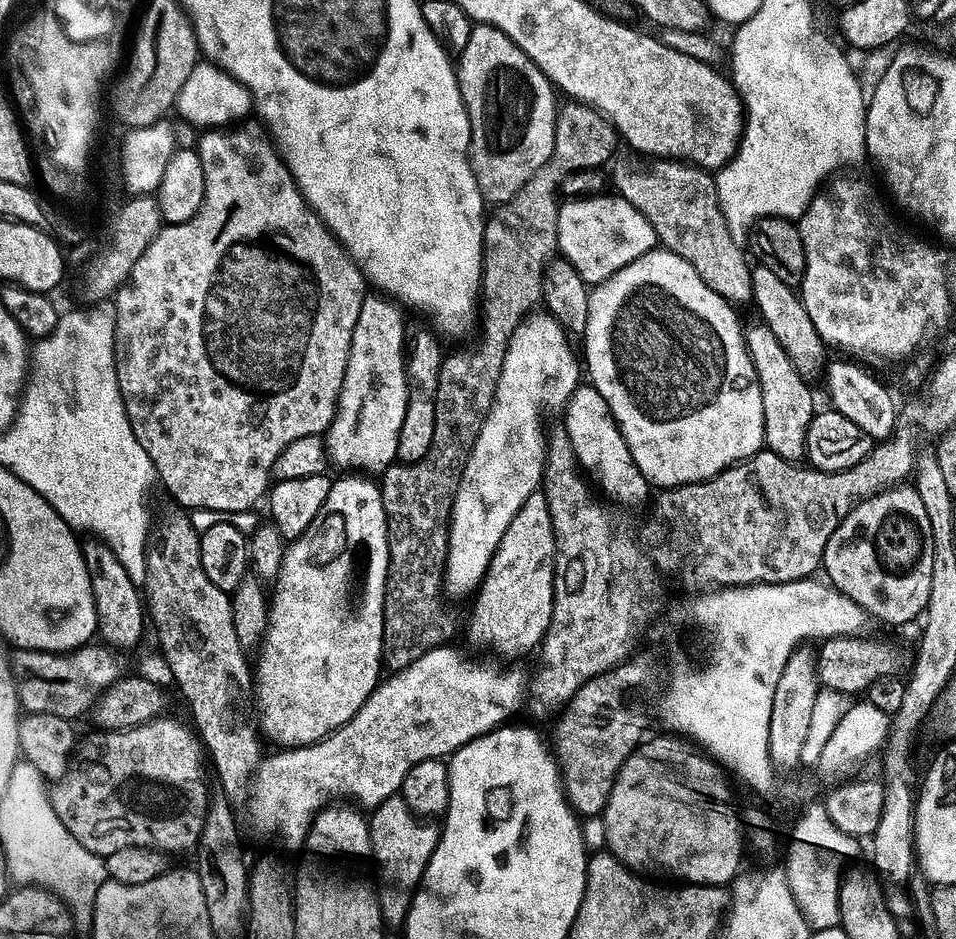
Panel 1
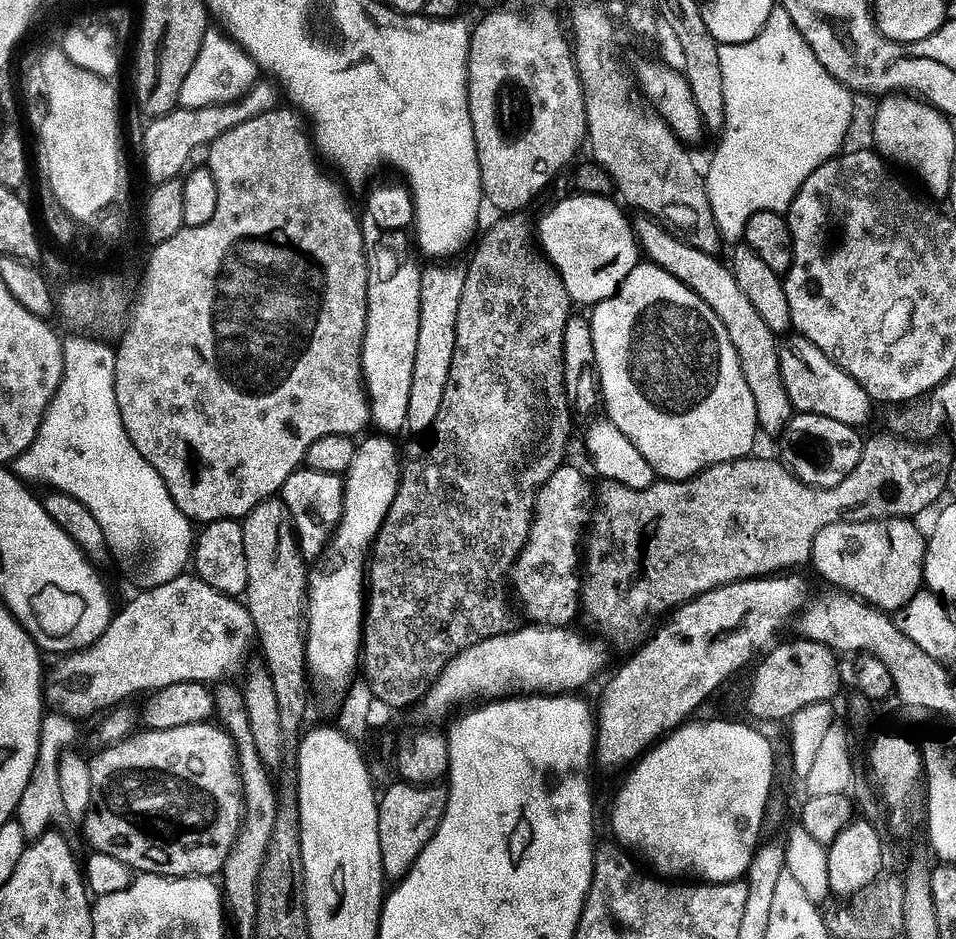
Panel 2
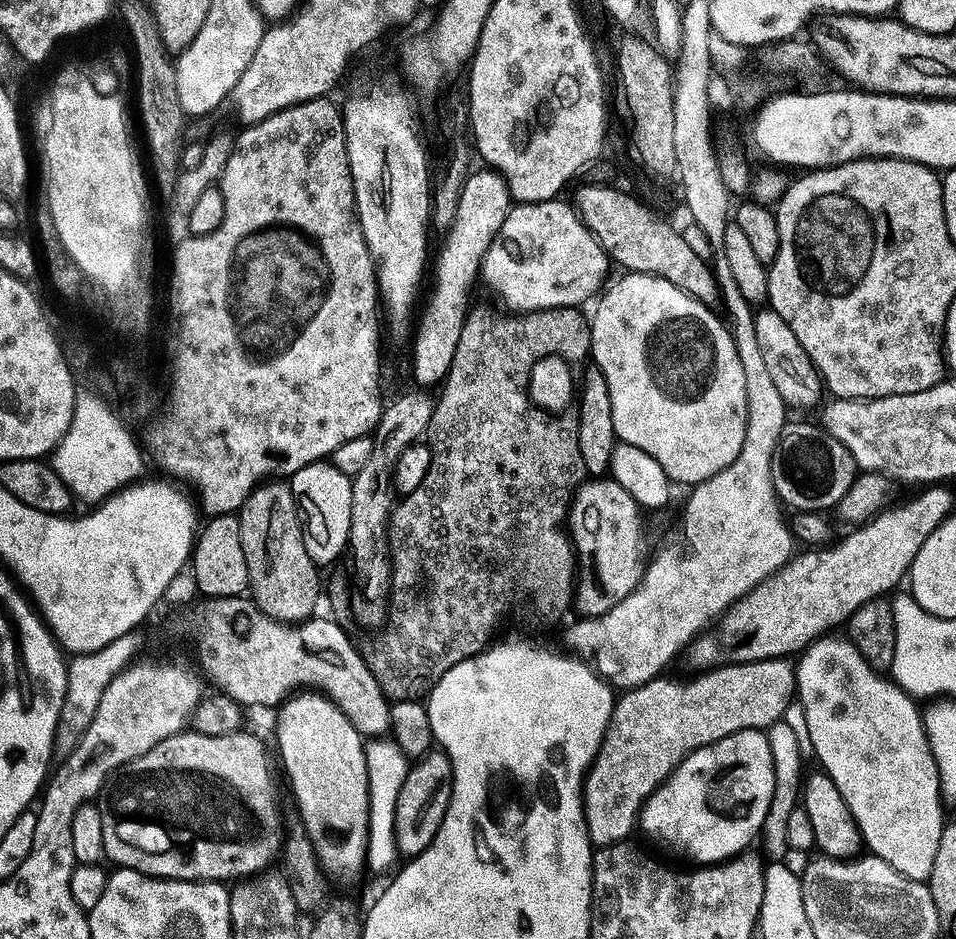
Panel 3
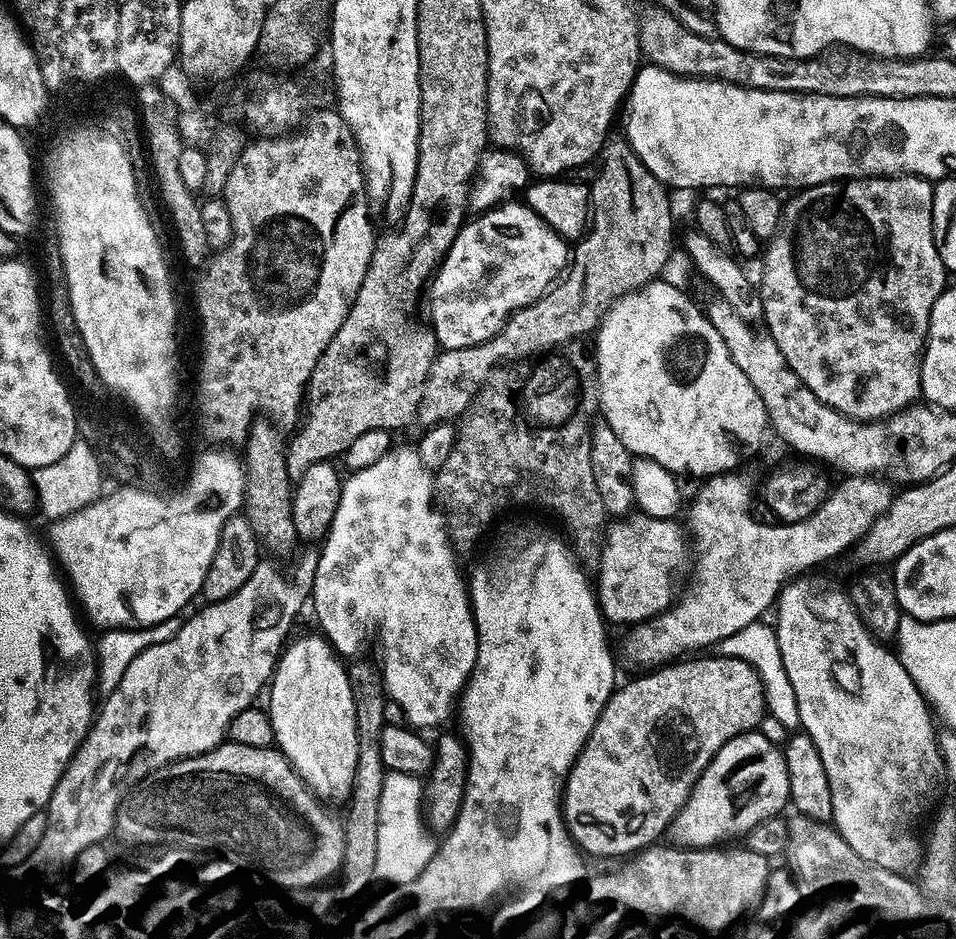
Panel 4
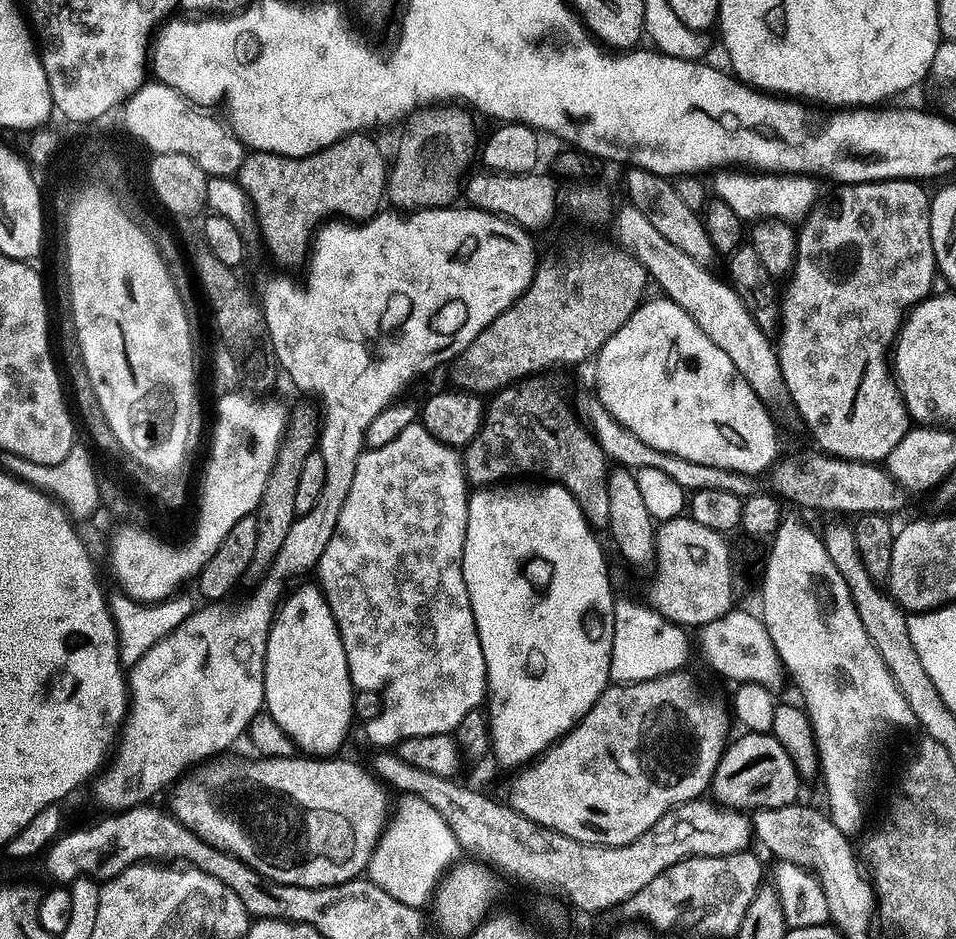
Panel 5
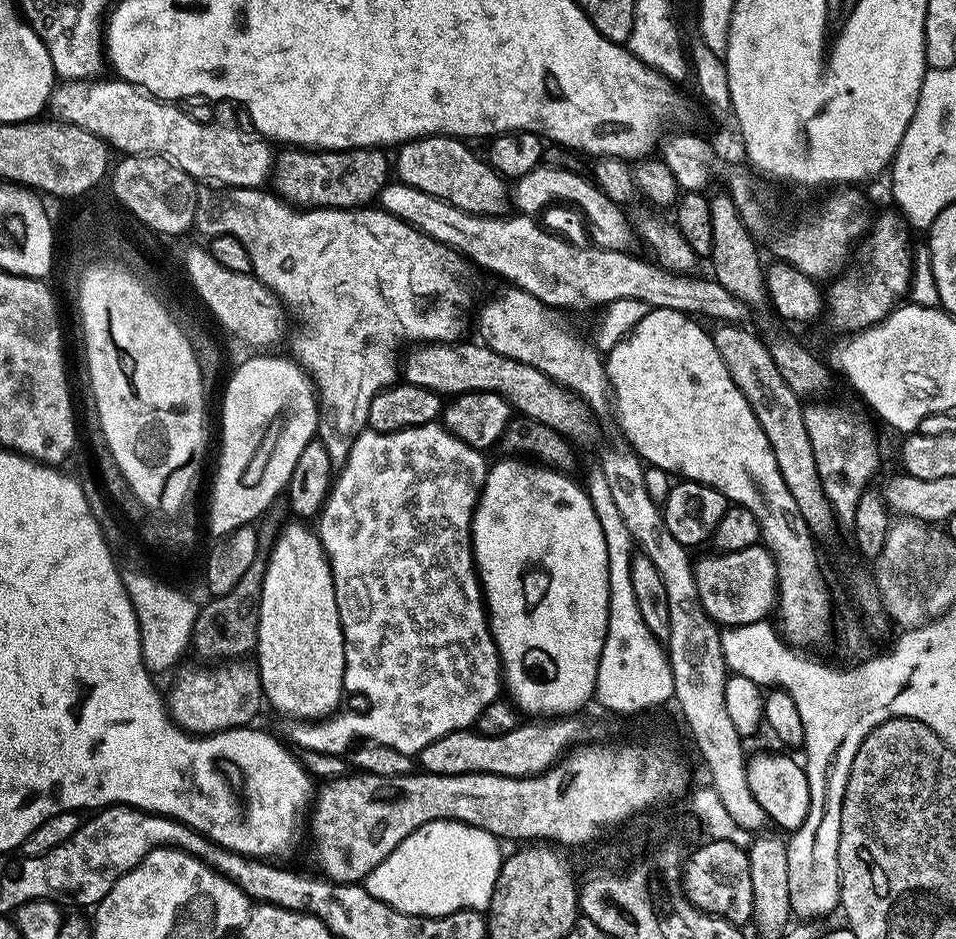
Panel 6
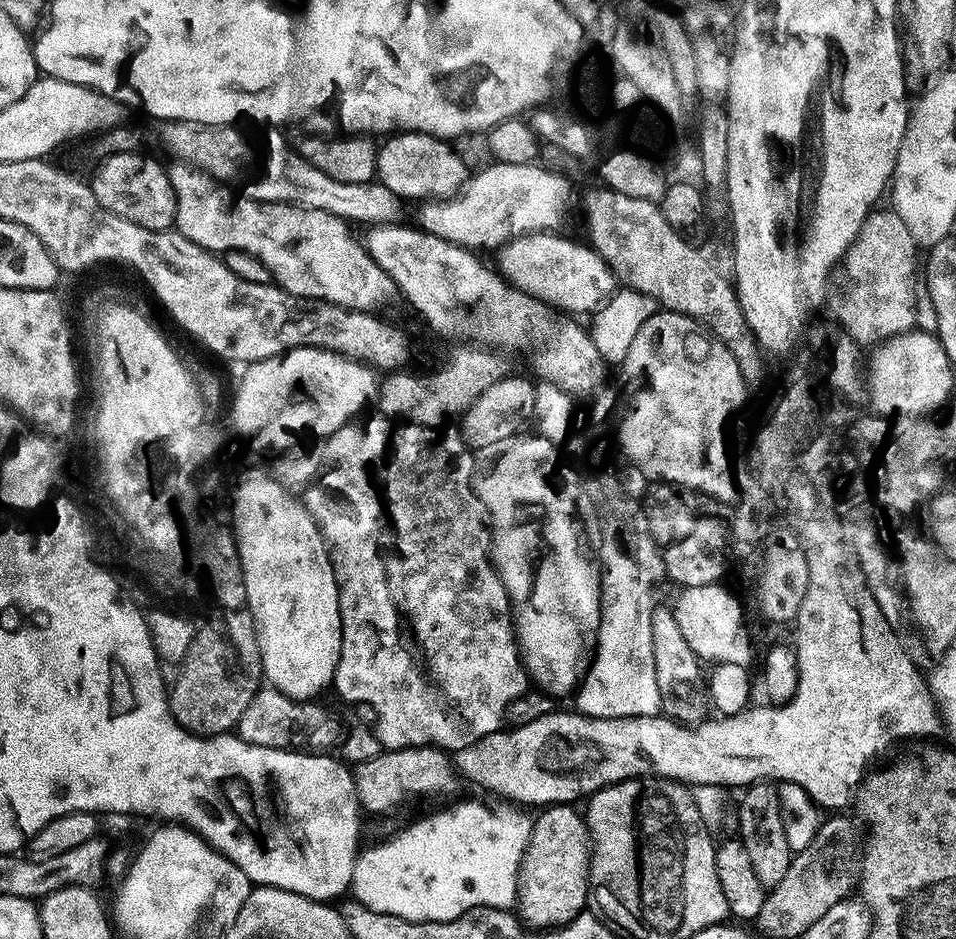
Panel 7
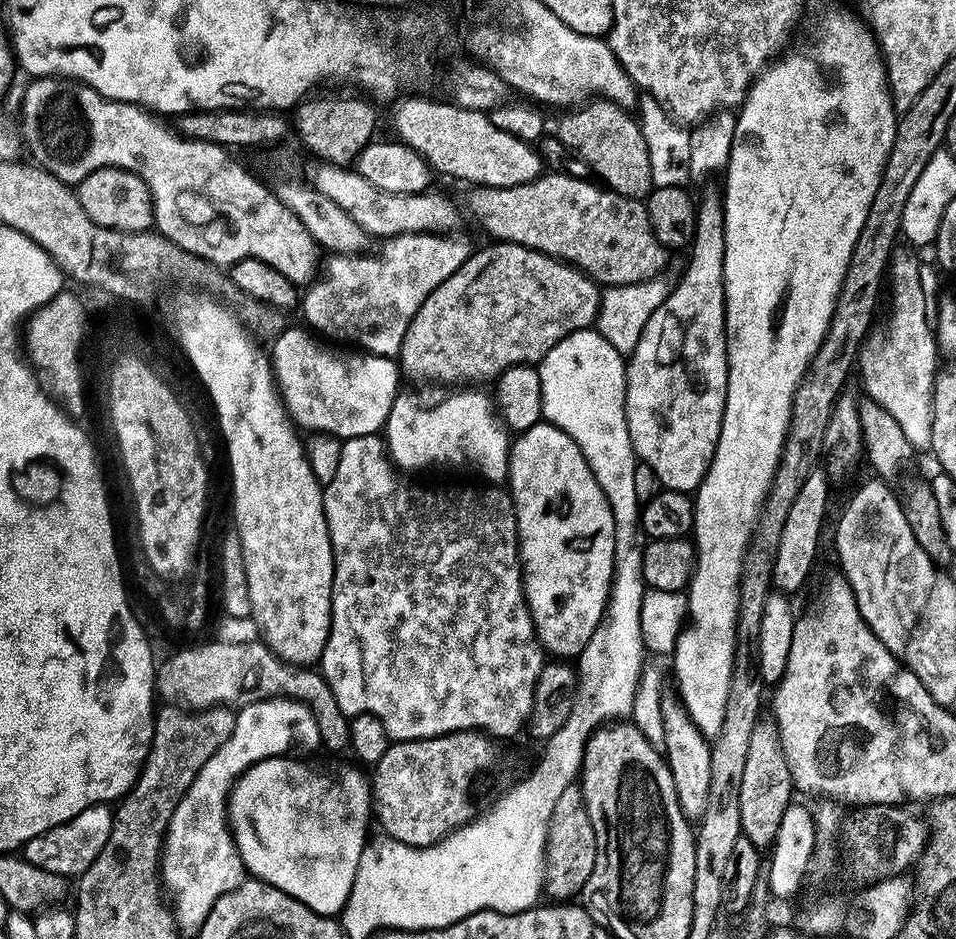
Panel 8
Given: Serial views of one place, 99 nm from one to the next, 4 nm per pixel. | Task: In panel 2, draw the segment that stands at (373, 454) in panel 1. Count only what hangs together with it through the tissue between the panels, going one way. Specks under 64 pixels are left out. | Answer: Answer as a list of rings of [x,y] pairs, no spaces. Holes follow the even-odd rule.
[[[403,191],[370,193],[360,216],[368,266],[366,338],[363,339],[362,352],[364,385],[368,391],[373,427],[387,436],[396,436],[407,429],[420,331],[423,269],[417,265],[411,235],[382,226],[382,223],[396,221],[400,210],[413,209],[411,193]]]

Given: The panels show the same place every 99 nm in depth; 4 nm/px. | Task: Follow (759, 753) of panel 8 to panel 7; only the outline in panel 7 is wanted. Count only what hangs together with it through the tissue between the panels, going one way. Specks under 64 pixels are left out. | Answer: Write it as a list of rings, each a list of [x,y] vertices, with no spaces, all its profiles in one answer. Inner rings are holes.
[[[761,782],[752,785],[743,796],[738,838],[750,854],[750,863],[754,866],[754,874],[758,874],[758,882],[765,890],[773,890],[789,873],[794,857],[790,841],[786,839],[786,822],[782,822],[780,794],[775,783]]]

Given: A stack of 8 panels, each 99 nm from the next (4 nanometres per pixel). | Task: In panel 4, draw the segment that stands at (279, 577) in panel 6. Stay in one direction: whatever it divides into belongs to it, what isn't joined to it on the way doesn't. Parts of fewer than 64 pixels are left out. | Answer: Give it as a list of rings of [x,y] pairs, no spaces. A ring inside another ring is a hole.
[[[315,635],[304,636],[301,640],[293,639],[285,647],[276,665],[276,675],[273,676],[270,685],[270,696],[272,692],[270,717],[273,734],[279,751],[284,753],[284,757],[292,763],[292,769],[304,779],[306,786],[319,800],[347,801],[351,797],[352,787],[356,784],[360,749],[354,690],[348,677],[349,669],[344,668],[345,661],[323,635]]]

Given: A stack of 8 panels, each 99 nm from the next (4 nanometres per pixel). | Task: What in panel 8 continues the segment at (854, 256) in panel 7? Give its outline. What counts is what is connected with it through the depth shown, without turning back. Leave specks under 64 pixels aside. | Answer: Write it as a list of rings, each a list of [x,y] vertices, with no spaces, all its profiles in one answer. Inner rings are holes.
[[[906,246],[899,247],[893,254],[890,286],[892,282],[894,308],[890,322],[886,332],[873,331],[862,344],[858,372],[862,374],[865,395],[898,421],[915,451],[926,454],[933,444],[933,398],[939,376],[940,351],[931,317],[928,318],[928,296],[915,255],[917,253]]]

